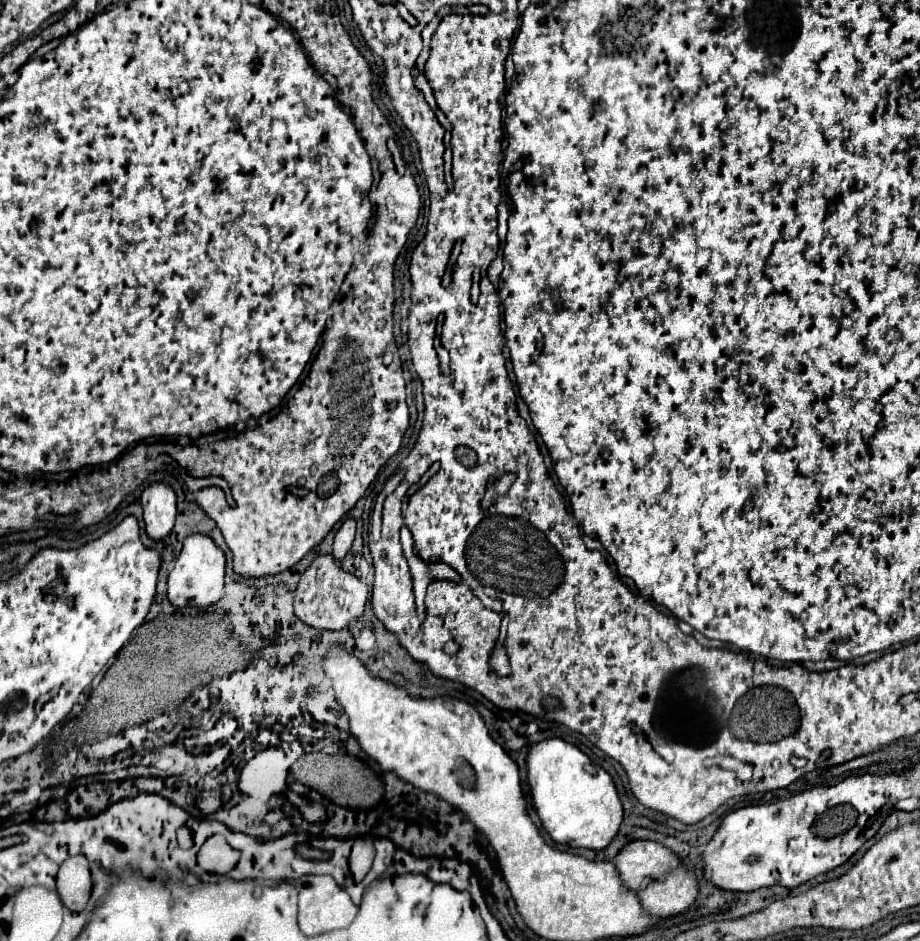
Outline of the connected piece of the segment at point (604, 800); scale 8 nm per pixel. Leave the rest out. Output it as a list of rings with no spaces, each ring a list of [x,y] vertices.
[[[560,738],[542,740],[530,746],[528,784],[536,812],[554,842],[572,848],[604,850],[618,834],[624,820],[624,808],[616,784],[604,768],[594,764],[592,770],[592,760],[576,746]]]

